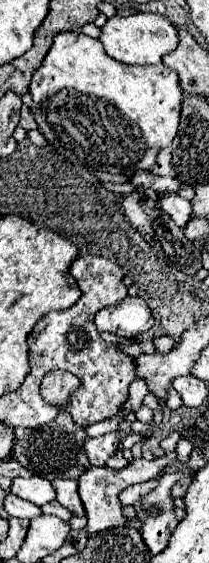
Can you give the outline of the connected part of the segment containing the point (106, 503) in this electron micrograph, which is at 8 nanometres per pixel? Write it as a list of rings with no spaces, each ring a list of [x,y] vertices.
[[[166,454],[162,458],[154,458],[154,460],[146,460],[146,458],[136,458],[132,466],[126,466],[122,470],[112,470],[108,466],[90,466],[80,478],[78,478],[78,492],[80,492],[80,498],[84,502],[84,510],[86,510],[86,518],[88,518],[88,526],[86,526],[86,532],[88,536],[94,536],[96,532],[102,532],[102,530],[108,530],[112,526],[124,526],[126,524],[126,518],[122,514],[122,506],[120,506],[120,500],[118,500],[118,494],[132,486],[132,484],[138,484],[138,482],[146,482],[150,478],[154,478],[162,468],[174,464],[178,458],[176,454]]]

